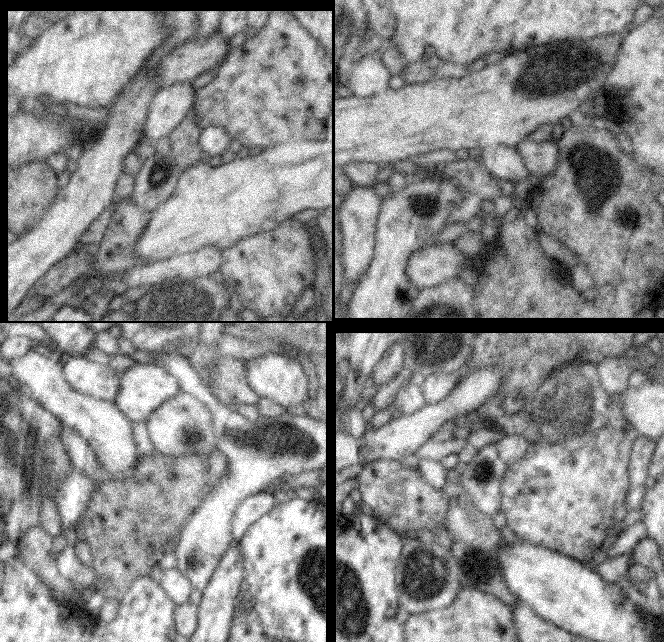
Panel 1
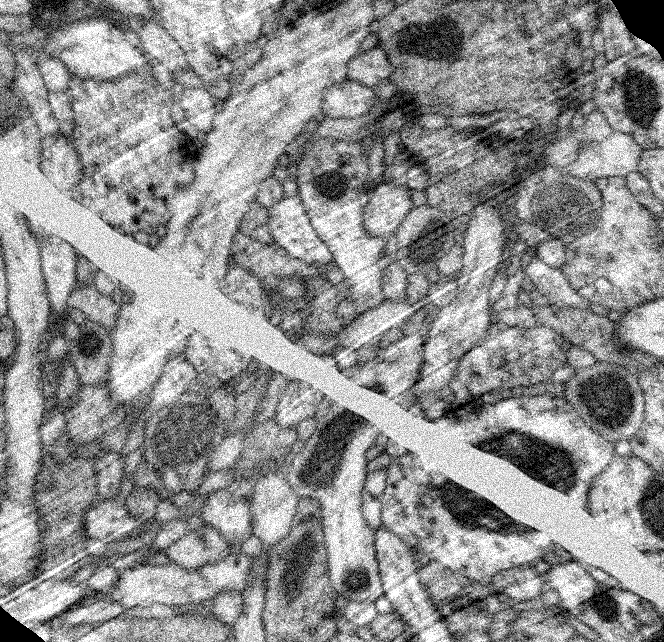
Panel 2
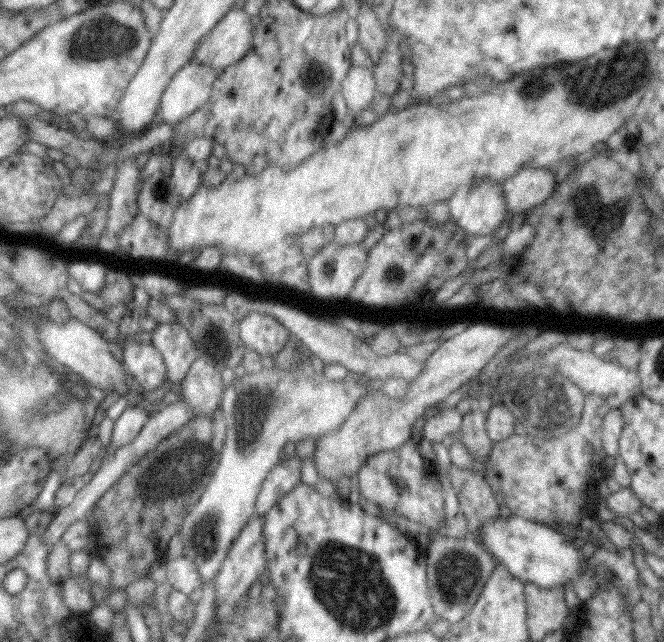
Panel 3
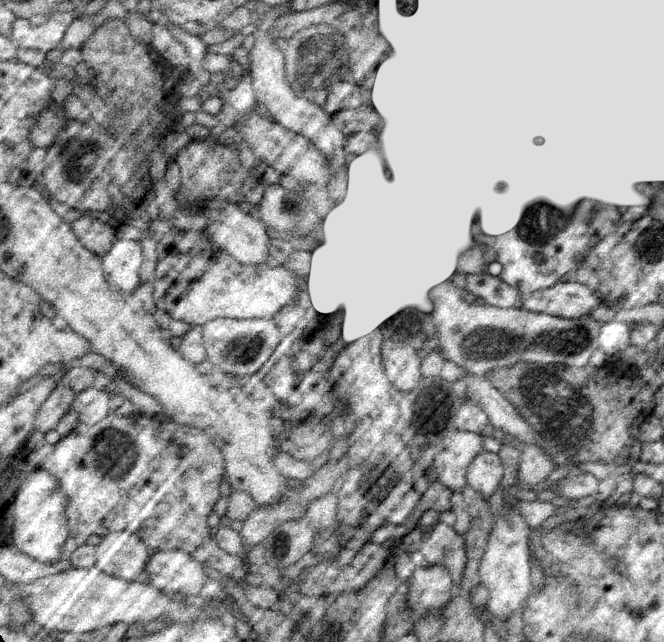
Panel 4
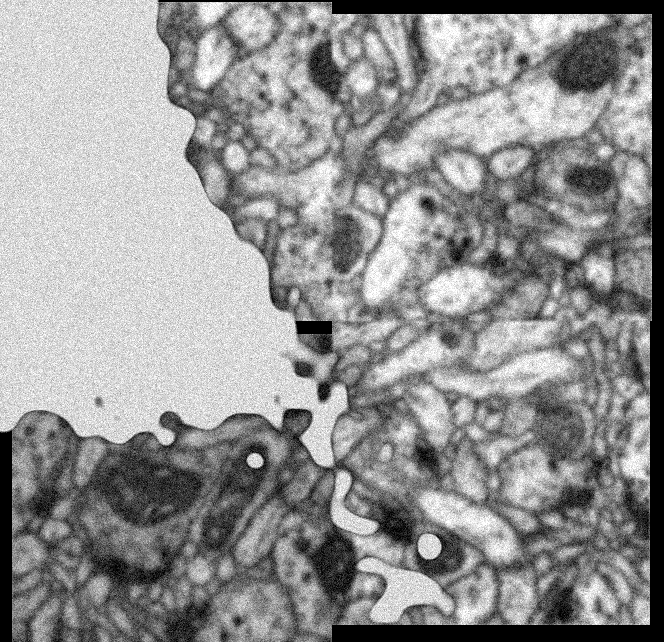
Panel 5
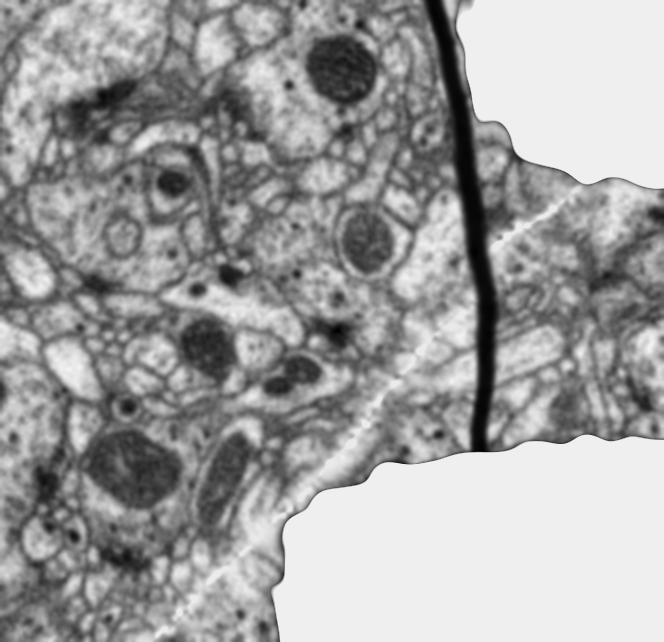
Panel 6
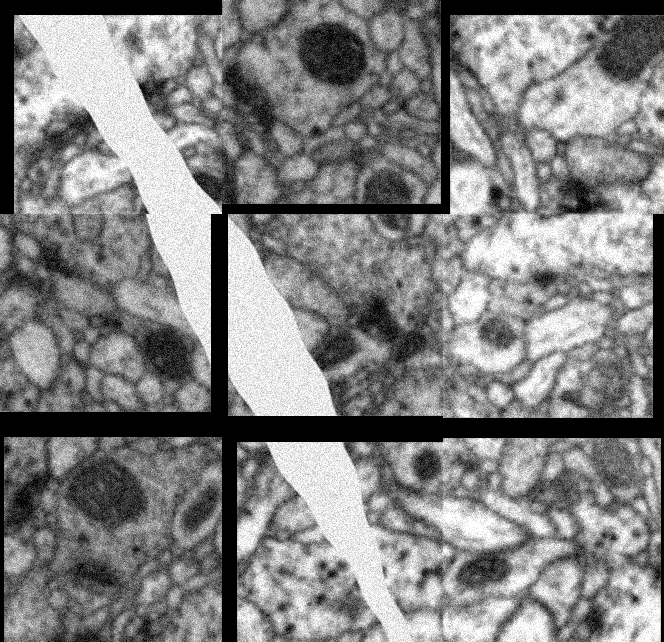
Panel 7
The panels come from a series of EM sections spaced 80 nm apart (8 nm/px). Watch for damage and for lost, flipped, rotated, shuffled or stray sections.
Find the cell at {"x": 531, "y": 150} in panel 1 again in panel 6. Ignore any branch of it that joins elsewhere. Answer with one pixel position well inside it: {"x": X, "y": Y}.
{"x": 489, "y": 161}

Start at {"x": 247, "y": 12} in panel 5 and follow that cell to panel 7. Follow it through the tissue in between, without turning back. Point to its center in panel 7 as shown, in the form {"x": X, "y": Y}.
{"x": 258, "y": 10}

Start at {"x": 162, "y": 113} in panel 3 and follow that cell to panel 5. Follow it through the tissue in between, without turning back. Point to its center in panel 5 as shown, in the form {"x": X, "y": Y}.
{"x": 214, "y": 51}

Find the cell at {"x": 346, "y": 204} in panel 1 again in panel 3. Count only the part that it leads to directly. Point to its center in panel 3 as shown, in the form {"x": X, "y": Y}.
{"x": 330, "y": 274}

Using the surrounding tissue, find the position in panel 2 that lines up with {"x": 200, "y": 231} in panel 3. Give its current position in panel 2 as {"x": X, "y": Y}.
{"x": 154, "y": 343}

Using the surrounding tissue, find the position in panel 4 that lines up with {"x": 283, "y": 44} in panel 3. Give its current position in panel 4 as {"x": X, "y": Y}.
{"x": 107, "y": 505}

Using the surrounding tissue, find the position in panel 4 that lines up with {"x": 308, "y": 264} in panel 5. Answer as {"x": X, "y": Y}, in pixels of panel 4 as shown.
{"x": 300, "y": 385}

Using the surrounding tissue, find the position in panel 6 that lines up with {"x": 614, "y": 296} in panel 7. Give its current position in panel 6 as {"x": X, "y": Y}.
{"x": 589, "y": 314}

